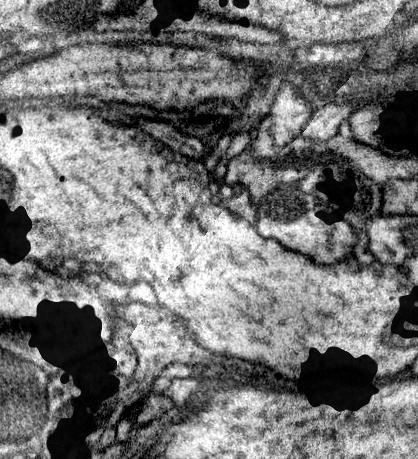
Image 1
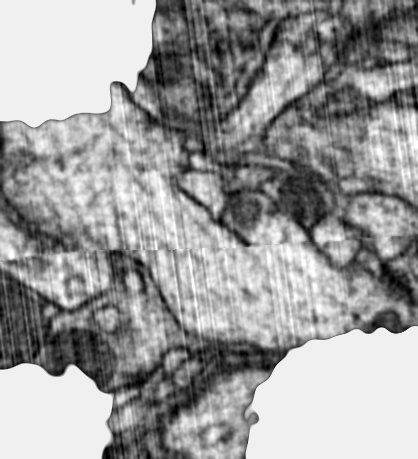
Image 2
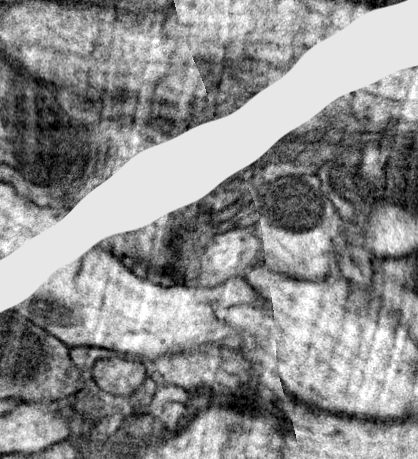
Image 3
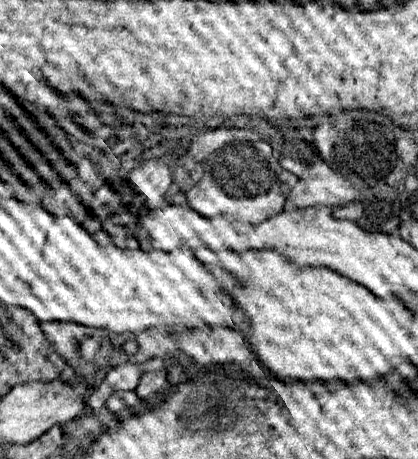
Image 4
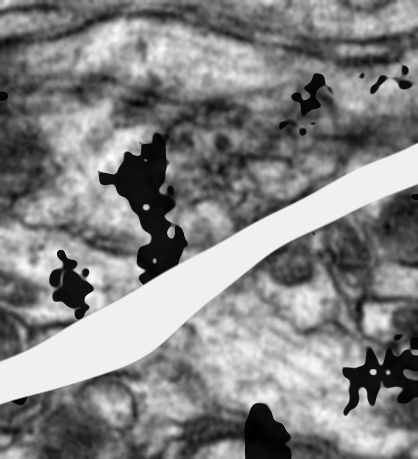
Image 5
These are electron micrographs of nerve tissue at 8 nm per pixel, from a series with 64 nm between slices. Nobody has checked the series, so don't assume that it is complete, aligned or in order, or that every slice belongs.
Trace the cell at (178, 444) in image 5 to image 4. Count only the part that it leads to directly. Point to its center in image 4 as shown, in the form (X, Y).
(151, 381)

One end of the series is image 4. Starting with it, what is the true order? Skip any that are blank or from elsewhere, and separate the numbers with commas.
4, 3, 5, 1, 2

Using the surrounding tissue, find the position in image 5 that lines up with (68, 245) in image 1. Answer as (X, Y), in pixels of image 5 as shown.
(82, 219)

